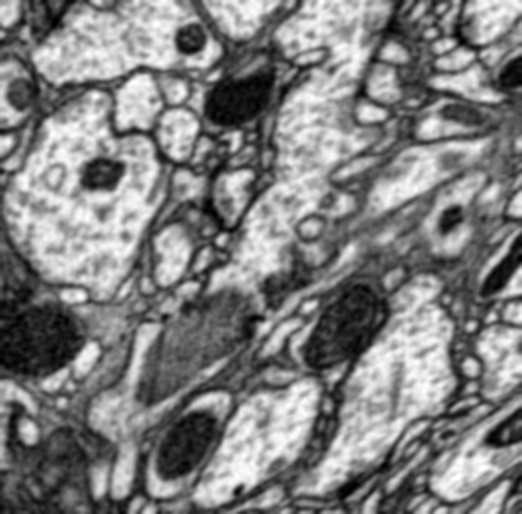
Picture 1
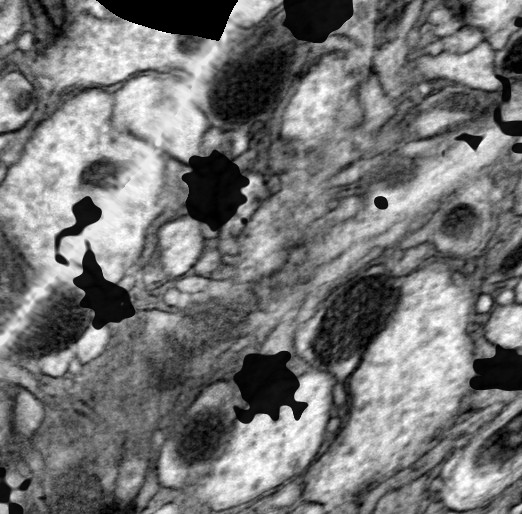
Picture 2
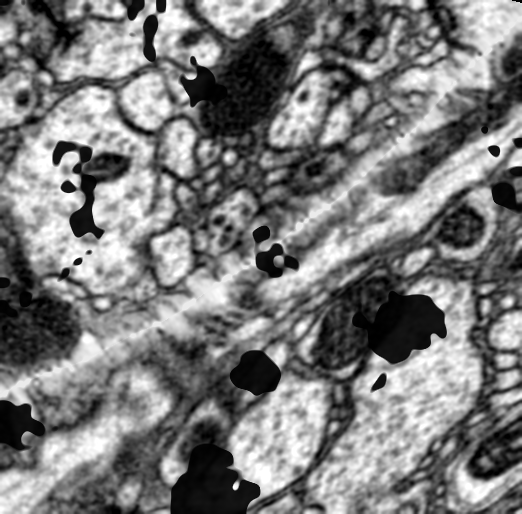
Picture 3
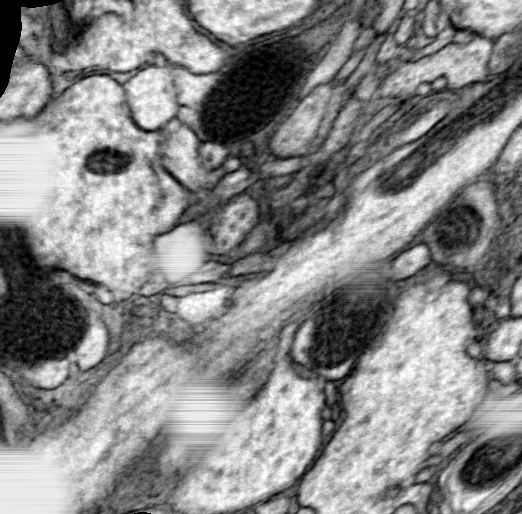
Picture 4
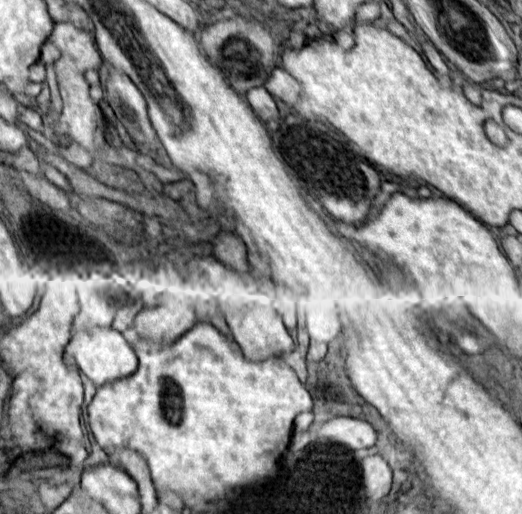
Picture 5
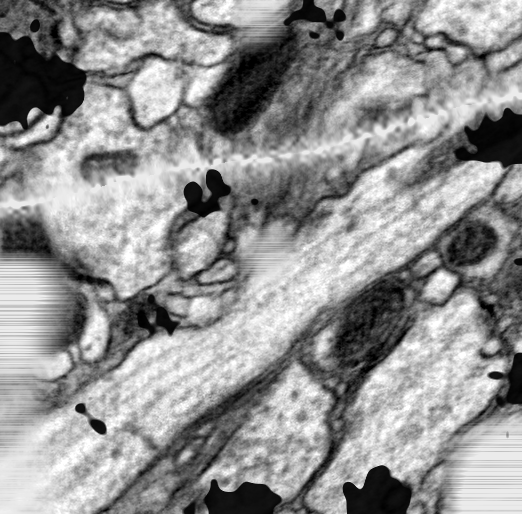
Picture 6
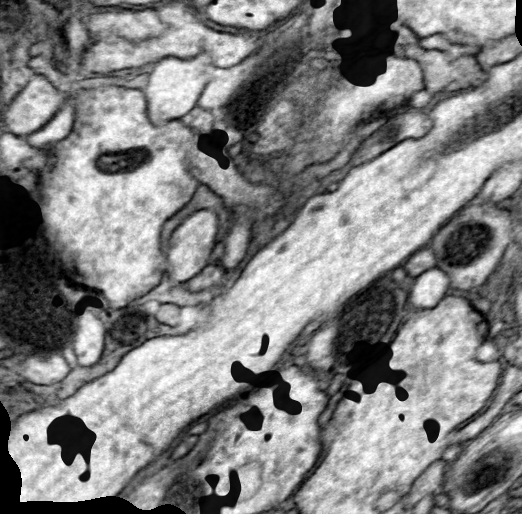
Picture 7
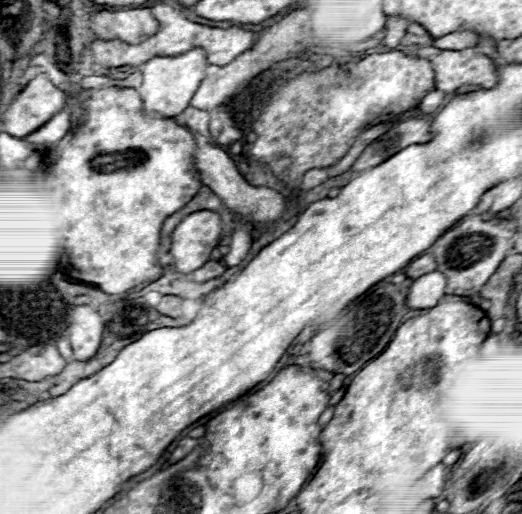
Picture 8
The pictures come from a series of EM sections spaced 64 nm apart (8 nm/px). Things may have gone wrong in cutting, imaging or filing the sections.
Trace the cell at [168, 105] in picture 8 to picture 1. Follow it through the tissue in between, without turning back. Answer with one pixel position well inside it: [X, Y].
[138, 104]

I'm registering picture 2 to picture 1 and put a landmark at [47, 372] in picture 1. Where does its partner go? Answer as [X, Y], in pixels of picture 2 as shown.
[51, 355]

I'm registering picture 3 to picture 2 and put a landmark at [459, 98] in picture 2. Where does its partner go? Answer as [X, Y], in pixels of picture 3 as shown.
[458, 98]

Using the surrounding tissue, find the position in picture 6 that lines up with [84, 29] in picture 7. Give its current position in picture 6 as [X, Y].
[75, 29]

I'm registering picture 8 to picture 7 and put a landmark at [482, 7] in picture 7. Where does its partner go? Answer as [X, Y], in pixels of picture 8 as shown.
[498, 7]

